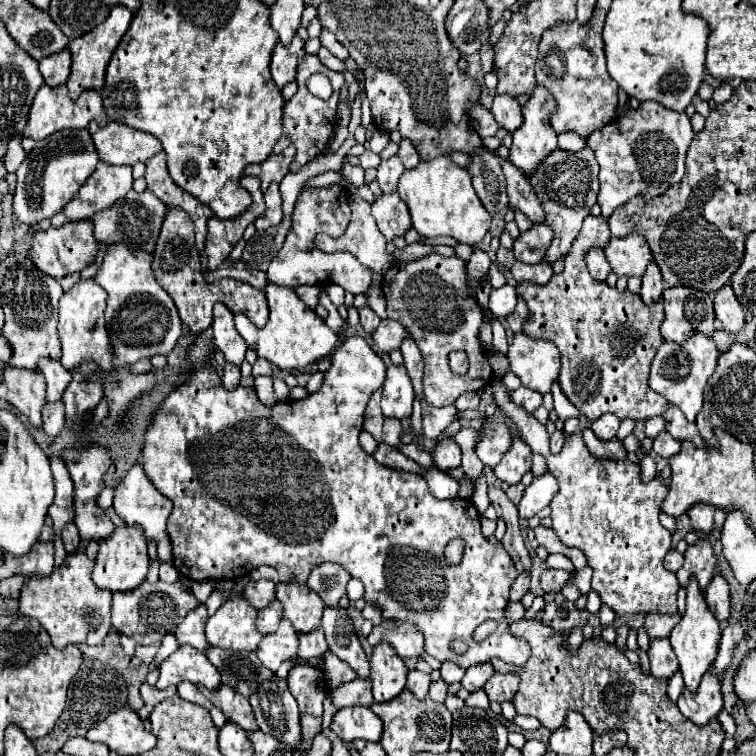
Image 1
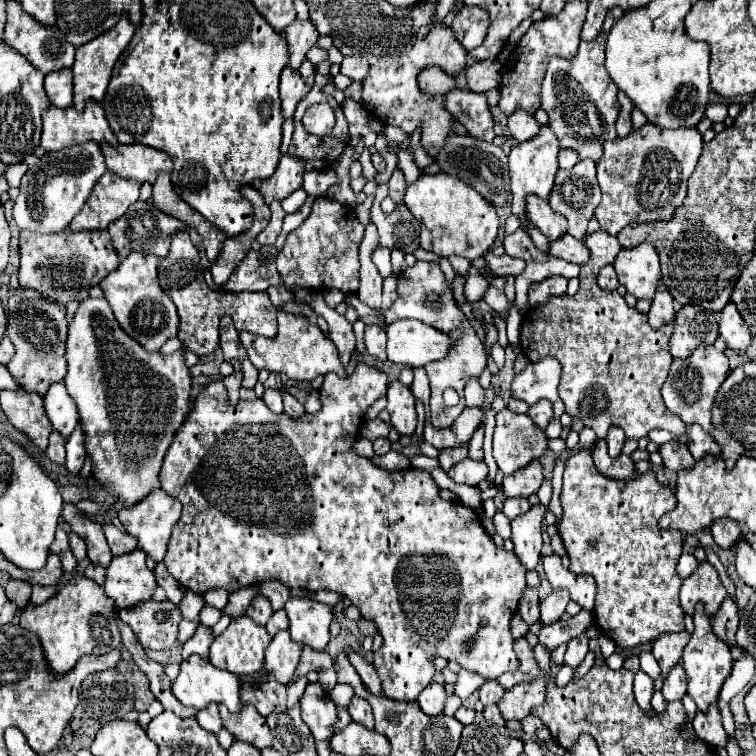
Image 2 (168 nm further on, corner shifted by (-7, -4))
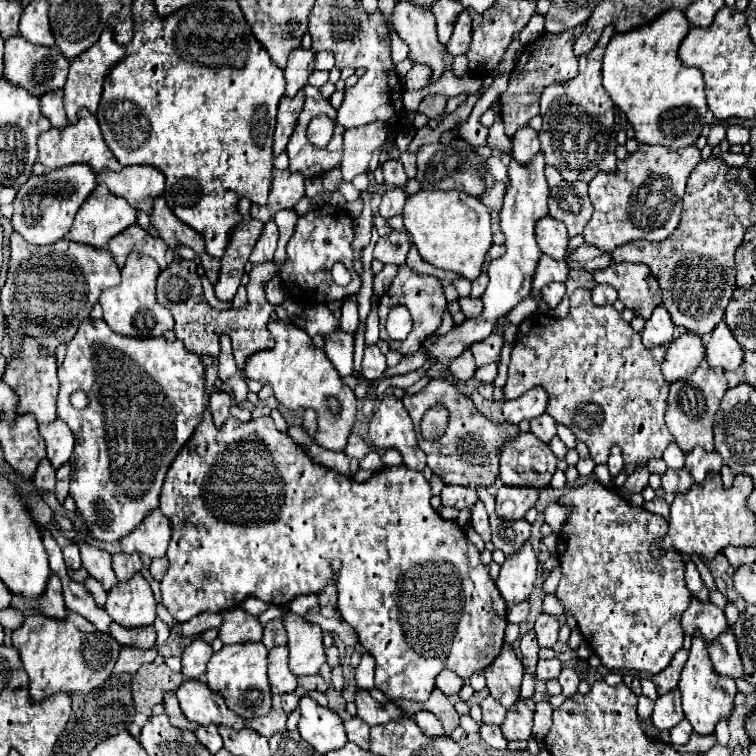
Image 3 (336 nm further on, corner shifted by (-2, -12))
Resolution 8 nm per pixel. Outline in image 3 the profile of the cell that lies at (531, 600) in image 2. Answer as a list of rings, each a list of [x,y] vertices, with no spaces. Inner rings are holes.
[[[530,630],[526,636],[522,636],[520,640],[520,652],[522,652],[522,664],[524,664],[524,672],[526,674],[534,674],[536,672],[536,664],[538,664],[538,642],[534,636],[534,630]]]

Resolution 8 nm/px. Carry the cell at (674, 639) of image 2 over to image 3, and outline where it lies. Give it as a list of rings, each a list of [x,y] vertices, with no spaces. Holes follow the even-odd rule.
[[[680,650],[674,654],[674,660],[670,662],[670,668],[662,670],[658,676],[652,676],[652,682],[656,684],[656,690],[658,690],[658,696],[662,694],[668,694],[672,690],[678,688],[678,680],[680,680],[680,672],[684,668],[688,660],[688,652],[686,650]]]

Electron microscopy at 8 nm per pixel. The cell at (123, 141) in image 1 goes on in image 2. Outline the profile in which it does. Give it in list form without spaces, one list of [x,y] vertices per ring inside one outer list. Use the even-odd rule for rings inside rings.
[[[101,142],[105,164],[111,172],[139,182],[155,182],[159,172],[171,172],[173,162],[167,152],[143,144],[105,144]]]

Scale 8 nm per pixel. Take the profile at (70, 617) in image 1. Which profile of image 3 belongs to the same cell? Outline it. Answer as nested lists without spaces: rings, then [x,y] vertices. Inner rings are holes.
[[[68,612],[66,620],[46,620],[42,614],[30,614],[24,624],[14,630],[12,646],[18,650],[28,674],[30,700],[36,702],[56,692],[88,694],[102,688],[110,680],[120,652],[120,644],[110,634],[96,630],[92,622],[76,612]]]

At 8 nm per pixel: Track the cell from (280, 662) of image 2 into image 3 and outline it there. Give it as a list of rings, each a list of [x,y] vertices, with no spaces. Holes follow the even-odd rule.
[[[278,646],[268,652],[268,680],[274,694],[294,692],[296,676],[288,668],[288,648]]]

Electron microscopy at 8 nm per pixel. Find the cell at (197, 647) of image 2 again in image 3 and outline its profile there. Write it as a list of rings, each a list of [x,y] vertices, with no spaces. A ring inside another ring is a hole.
[[[202,638],[186,646],[182,654],[182,674],[186,676],[186,680],[200,680],[200,676],[206,674],[206,664],[210,656],[212,656],[212,648]]]

